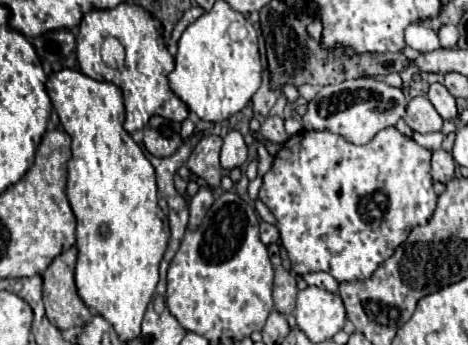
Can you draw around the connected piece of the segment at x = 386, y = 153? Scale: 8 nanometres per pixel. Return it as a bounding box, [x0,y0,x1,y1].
[260,128,436,282]

